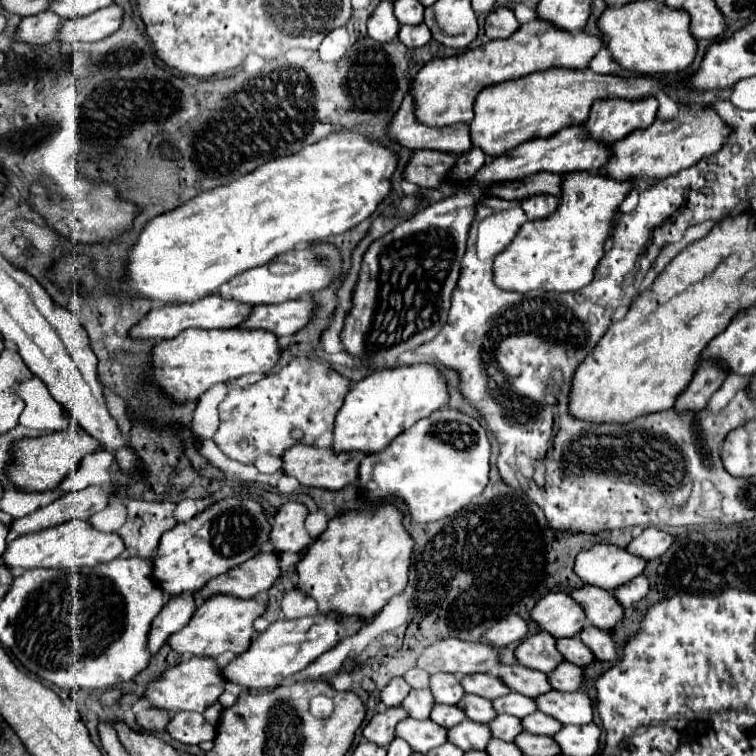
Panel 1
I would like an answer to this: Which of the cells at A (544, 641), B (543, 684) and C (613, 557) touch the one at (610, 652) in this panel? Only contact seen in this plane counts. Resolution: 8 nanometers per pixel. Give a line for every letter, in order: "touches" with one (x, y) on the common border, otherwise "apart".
A: apart
B: apart
C: apart

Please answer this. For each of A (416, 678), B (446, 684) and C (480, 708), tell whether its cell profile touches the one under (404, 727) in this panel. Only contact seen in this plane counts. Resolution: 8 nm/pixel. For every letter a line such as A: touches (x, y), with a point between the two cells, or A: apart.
A: apart
B: apart
C: apart

